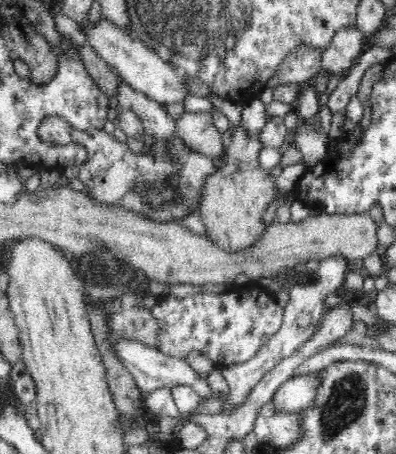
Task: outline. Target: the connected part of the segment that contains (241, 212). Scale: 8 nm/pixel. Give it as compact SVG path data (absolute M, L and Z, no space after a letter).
M237 126L231 142L218 156L216 169L202 178L199 190L200 217L206 225L208 236L221 249L227 252L239 252L255 244L257 237L267 228L263 216L271 202L283 198L294 198L293 191L279 192L275 178L270 176L270 169L264 169L259 163L259 152L263 148L260 136L252 138L245 128Z

